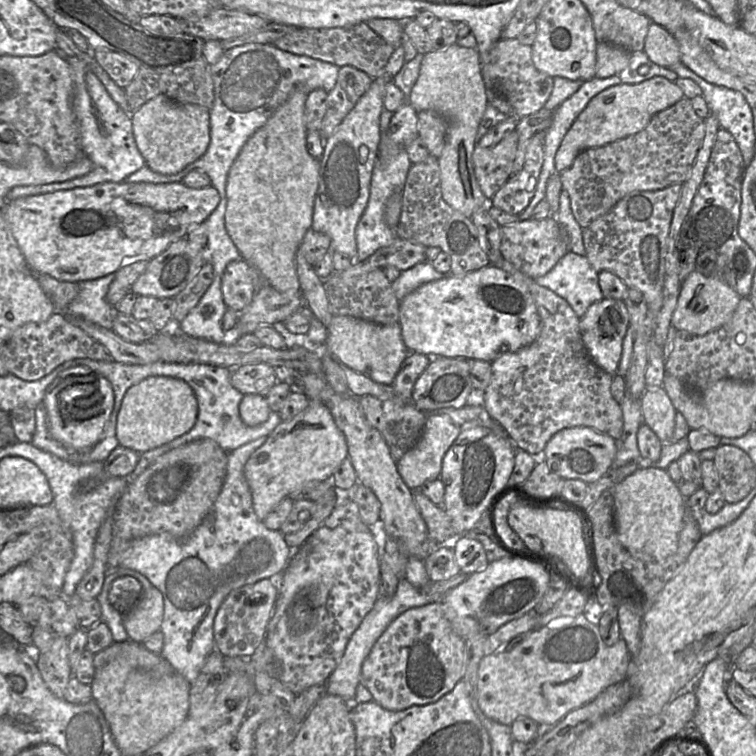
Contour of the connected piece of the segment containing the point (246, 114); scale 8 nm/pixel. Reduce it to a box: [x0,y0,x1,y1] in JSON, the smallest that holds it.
[177,42,340,344]

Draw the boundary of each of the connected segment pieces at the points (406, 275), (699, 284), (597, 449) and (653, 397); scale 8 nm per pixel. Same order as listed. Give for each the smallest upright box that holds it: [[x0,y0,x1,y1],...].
[[392,262,450,300],[671,270,741,335],[535,426,616,484],[640,387,676,443]]

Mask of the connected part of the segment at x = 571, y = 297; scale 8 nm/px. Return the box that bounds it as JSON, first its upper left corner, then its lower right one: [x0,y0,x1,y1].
[535,251,604,318]

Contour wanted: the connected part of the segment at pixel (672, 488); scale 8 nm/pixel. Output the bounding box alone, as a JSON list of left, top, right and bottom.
[613,467,685,561]

